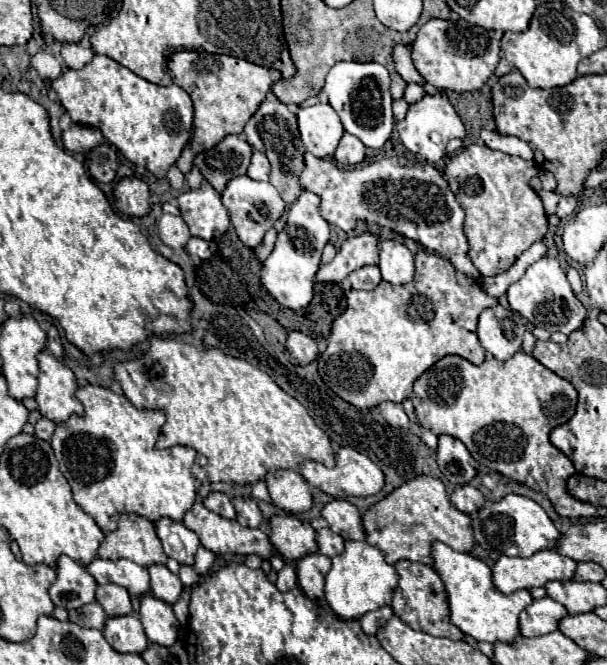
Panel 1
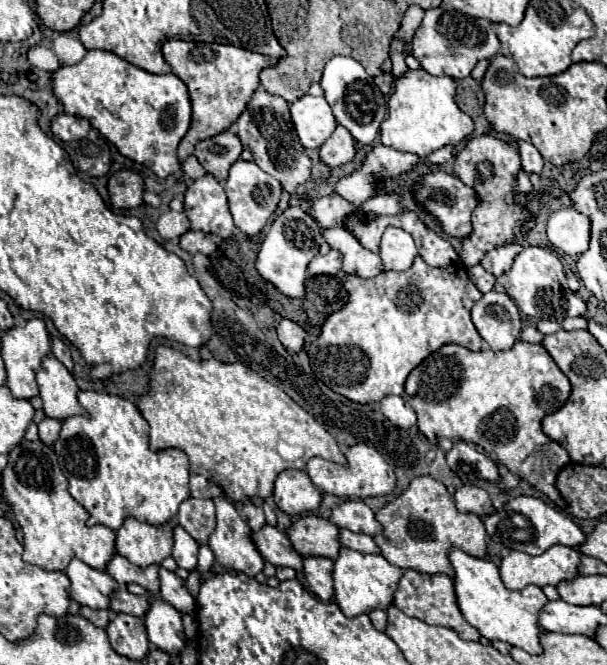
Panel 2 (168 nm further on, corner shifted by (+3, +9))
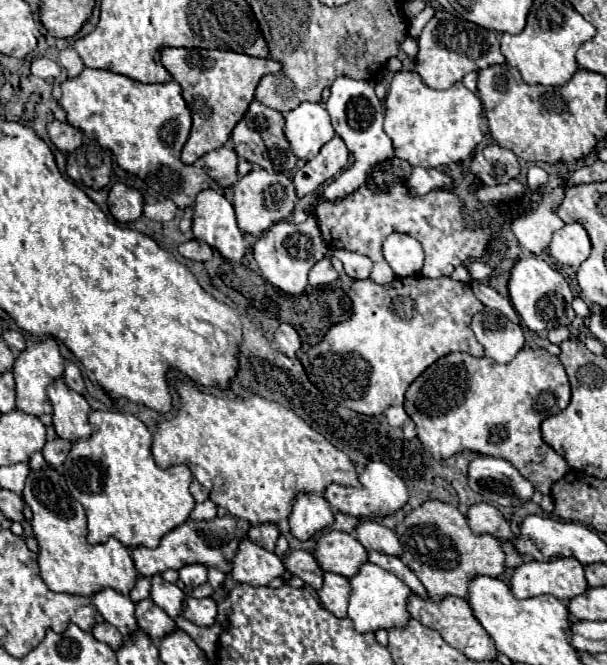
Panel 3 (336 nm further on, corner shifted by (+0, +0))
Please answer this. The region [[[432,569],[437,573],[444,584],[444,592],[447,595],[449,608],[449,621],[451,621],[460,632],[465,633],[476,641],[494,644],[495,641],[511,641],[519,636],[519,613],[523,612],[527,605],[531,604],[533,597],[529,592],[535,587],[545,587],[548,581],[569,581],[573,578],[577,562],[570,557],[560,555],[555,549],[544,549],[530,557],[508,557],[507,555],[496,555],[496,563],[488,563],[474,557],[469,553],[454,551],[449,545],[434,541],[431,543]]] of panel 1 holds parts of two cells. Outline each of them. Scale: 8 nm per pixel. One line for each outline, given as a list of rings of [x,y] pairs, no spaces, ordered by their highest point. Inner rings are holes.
[[[434,541],[431,543],[432,569],[444,584],[449,608],[449,621],[460,632],[476,641],[494,644],[495,641],[511,641],[519,636],[519,613],[531,604],[533,597],[529,590],[515,593],[501,593],[492,584],[491,565],[469,553],[454,551],[449,545]]]
[[[544,549],[530,557],[508,557],[496,555],[496,563],[491,563],[492,584],[505,595],[518,590],[530,590],[535,587],[545,587],[548,581],[569,581],[573,578],[577,562],[570,557],[560,555],[555,549]]]

